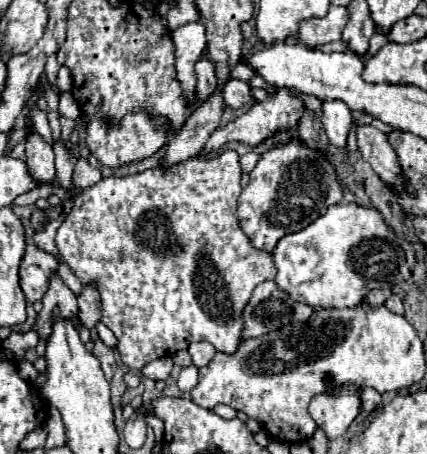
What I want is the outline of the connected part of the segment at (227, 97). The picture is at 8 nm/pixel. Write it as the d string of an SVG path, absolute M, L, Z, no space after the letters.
M230 79L230 81L224 85L222 97L224 97L224 105L228 105L228 107L232 107L232 109L238 109L238 107L246 105L246 103L252 99L252 91L250 91L250 87L248 87L246 81Z

